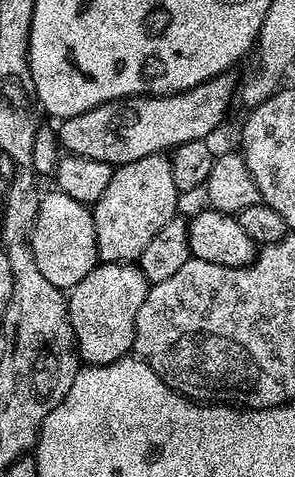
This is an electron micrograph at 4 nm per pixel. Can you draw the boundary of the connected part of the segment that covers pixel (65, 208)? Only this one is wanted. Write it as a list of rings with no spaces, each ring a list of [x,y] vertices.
[[[58,189],[52,191],[52,195],[44,194],[39,200],[39,212],[31,234],[31,248],[37,261],[37,269],[41,269],[41,273],[45,273],[45,281],[53,281],[53,285],[57,285],[61,289],[70,289],[76,287],[99,263],[97,237],[91,216],[92,208],[86,203],[73,201],[73,197],[69,197],[64,191]]]

